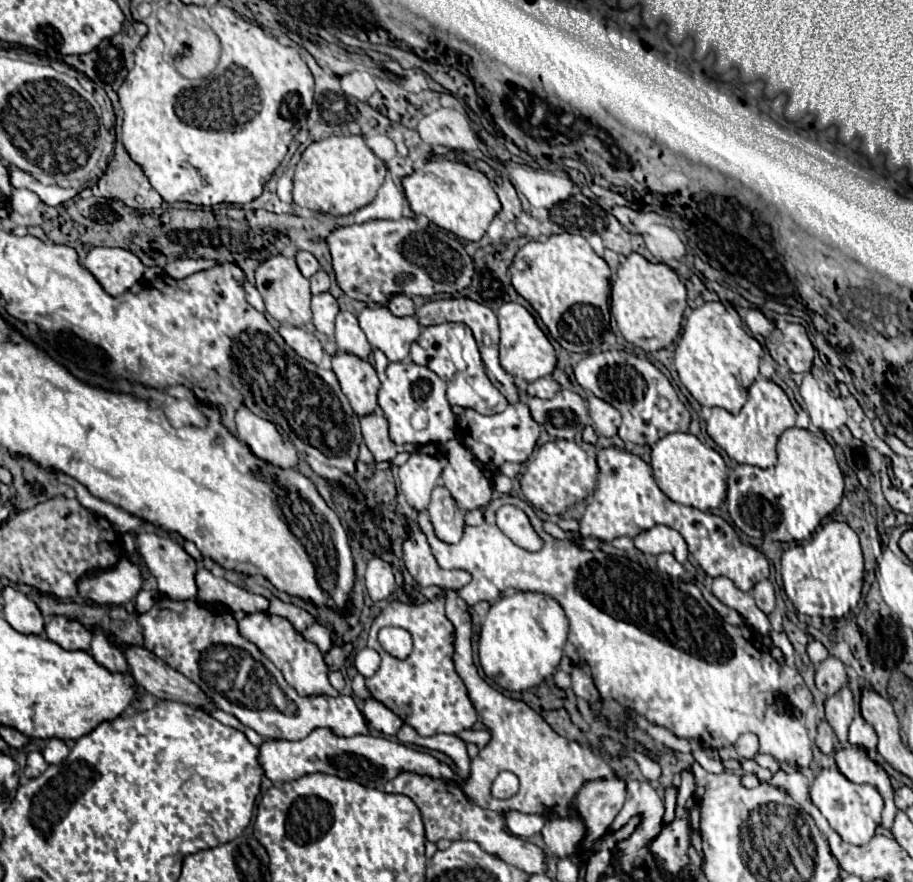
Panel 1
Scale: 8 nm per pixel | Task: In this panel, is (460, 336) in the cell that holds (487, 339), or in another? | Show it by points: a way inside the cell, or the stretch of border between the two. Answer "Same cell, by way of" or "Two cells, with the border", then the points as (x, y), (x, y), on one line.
Two cells, with the border (423, 327), (441, 323), (462, 323), (470, 328), (476, 339), (488, 378), (506, 397), (509, 404)

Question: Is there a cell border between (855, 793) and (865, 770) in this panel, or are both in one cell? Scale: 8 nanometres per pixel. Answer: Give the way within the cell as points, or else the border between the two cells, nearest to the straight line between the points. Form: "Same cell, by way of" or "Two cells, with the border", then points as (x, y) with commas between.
Two cells, with the border (837, 768), (850, 782), (870, 784), (870, 786), (875, 786), (876, 790), (880, 792), (884, 801), (881, 825)

